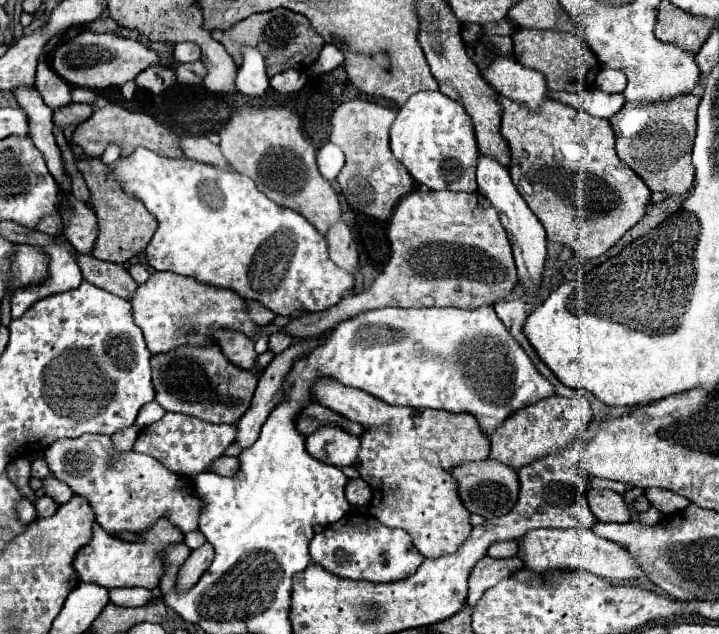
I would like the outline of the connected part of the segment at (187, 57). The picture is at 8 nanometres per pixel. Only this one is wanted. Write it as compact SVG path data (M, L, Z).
M177 43L173 47L173 57L181 63L197 61L197 59L201 59L201 49L197 47L197 43Z

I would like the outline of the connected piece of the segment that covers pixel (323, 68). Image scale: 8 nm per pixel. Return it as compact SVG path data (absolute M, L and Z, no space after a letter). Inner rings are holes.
M327 43L325 47L323 47L323 51L321 51L321 55L319 55L319 59L315 61L315 71L317 73L327 73L327 71L331 71L331 69L335 69L337 65L341 65L343 63L343 53L335 47L335 45L331 45L331 43Z

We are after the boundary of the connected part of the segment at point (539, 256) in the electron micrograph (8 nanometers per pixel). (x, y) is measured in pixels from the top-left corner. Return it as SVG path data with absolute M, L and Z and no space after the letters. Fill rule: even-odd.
M479 153L479 165L477 165L477 185L479 185L479 193L485 195L493 207L497 209L503 227L507 229L511 247L513 247L513 257L515 257L515 265L517 265L517 273L521 283L525 285L525 291L529 295L537 293L539 281L541 281L541 271L545 265L545 255L547 255L547 235L545 229L541 227L539 219L529 211L527 203L523 201L523 197L519 195L517 187L513 185L509 171L493 157Z

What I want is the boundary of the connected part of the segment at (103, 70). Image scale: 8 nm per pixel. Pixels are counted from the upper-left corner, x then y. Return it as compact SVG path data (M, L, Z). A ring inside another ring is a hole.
M83 31L73 41L59 45L59 75L73 87L105 89L111 85L123 85L135 79L135 75L151 63L155 63L155 55L143 43L111 33L99 35Z

